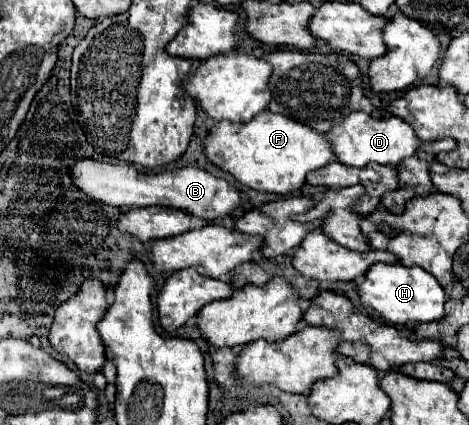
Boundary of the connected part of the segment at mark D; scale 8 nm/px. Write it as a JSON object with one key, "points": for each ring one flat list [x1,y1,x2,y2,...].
{"points":[[363,111,349,113,339,125,335,125,331,131,325,133,327,141,331,143,331,149,339,163,347,167,363,167,367,163,381,163,381,165,397,165,407,155,415,155,415,149,419,147,419,139,413,133,411,125,397,117,385,117,385,119,373,119,371,115,365,115]]}

